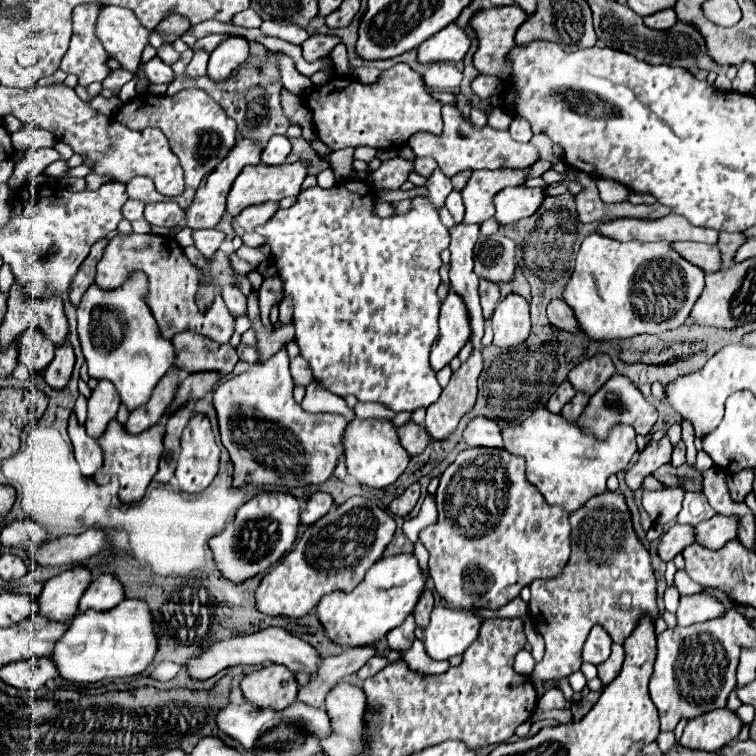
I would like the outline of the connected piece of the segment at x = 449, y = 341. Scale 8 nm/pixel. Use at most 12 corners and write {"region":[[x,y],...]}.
{"region":[[450,290],[440,308],[440,334],[430,354],[438,372],[470,340],[462,296]]}

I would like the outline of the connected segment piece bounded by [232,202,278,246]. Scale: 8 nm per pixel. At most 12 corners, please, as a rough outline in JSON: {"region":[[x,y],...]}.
{"region":[[270,202],[246,206],[232,228],[248,246],[262,246],[256,226],[278,210]]}

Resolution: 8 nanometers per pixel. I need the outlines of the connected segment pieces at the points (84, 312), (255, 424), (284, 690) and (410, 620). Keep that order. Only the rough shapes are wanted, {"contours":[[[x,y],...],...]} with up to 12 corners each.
{"contours":[[[132,272],[78,306],[88,374],[128,410],[174,366]],[[286,348],[216,388],[234,486],[322,484],[340,414],[294,402]],[[282,664],[246,674],[244,698],[286,708],[298,696],[296,674]],[[414,616],[388,632],[388,646],[408,650],[416,638]]]}

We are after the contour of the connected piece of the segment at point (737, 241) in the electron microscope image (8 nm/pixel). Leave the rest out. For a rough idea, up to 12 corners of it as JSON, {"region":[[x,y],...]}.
{"region":[[720,232],[718,248],[722,252],[722,268],[728,270],[734,254],[746,242],[742,232]]}

